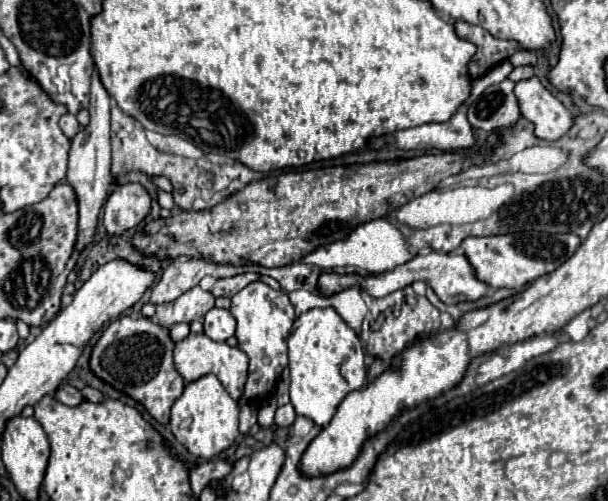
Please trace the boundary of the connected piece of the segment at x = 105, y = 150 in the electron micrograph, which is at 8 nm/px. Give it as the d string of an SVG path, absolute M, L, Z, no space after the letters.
M93 73L91 79L91 105L89 105L91 121L83 127L73 139L69 149L69 169L67 169L67 183L75 189L79 201L79 223L77 223L77 241L75 249L85 251L95 237L97 221L105 199L119 187L111 173L111 143L109 143L109 93L103 89L99 75Z

